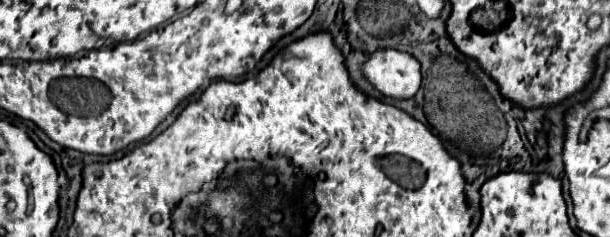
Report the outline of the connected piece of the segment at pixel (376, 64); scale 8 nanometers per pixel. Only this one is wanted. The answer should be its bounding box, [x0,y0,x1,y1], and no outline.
[363,48,421,100]

